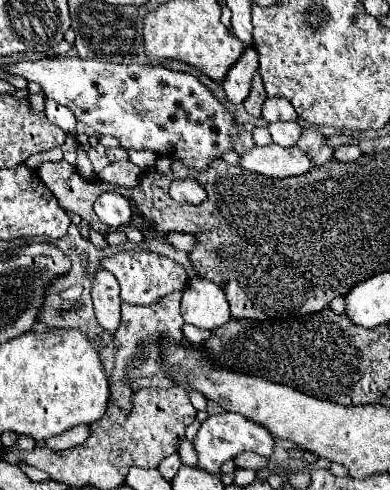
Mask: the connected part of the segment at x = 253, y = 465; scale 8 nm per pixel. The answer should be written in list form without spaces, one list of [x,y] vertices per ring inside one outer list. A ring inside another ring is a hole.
[[[247,451],[247,453],[237,455],[233,461],[235,461],[237,467],[249,467],[249,469],[253,469],[253,471],[257,469],[257,453],[249,453],[249,451]]]

